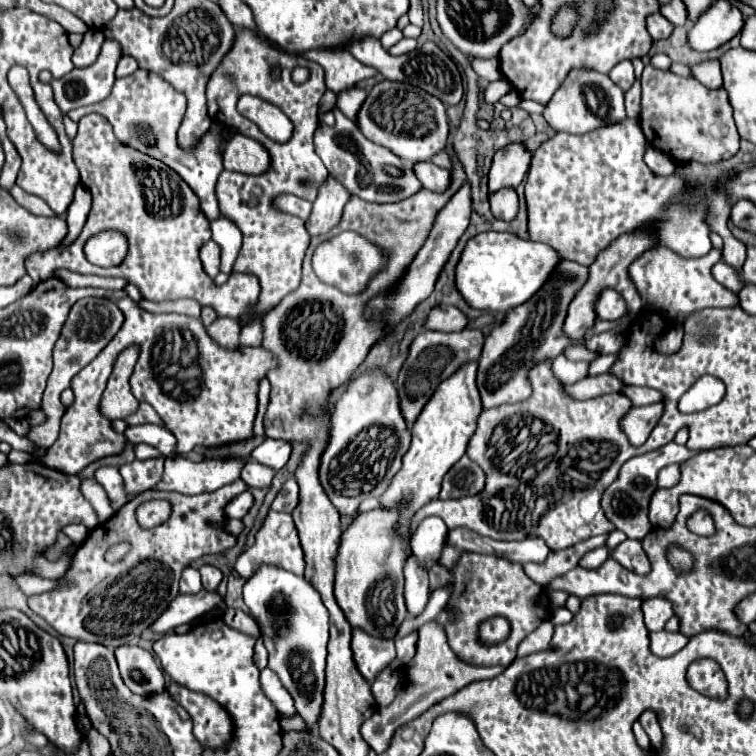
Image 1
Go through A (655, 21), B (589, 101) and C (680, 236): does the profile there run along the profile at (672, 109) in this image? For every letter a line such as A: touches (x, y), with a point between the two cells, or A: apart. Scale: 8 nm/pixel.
A: apart
B: apart
C: touches (643, 133)

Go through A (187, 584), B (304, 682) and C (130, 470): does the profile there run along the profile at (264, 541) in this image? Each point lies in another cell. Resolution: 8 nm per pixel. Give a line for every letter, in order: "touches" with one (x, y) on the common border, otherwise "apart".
A: apart
B: touches (275, 566)
C: apart

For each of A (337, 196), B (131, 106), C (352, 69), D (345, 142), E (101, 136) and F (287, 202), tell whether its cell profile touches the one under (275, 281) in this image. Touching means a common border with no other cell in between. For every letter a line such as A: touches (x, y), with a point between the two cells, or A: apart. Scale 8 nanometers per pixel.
A: touches (306, 229)
B: touches (216, 193)
C: touches (313, 61)
D: touches (316, 152)
E: touches (259, 288)
F: touches (286, 213)

